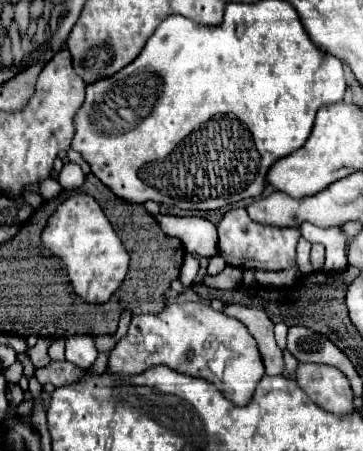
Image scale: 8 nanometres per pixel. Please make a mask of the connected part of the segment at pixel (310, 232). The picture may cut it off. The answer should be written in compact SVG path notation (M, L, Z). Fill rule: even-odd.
M309 222L301 224L301 234L309 242L319 242L327 250L325 270L329 272L341 272L347 268L347 236L343 234L341 226L329 226L321 228Z

